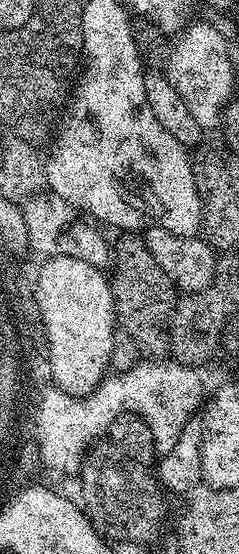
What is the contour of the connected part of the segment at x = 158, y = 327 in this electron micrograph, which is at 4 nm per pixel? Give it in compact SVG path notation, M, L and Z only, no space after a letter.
M135 237L121 238L124 238L120 242L121 254L119 250L114 262L114 266L117 266L116 275L112 274L110 278L115 298L115 321L119 329L128 333L145 355L163 355L168 350L168 323L172 320L172 309L178 301L177 288L170 276L158 268L158 264L147 252L141 253L141 258L136 255L138 242L132 239Z

